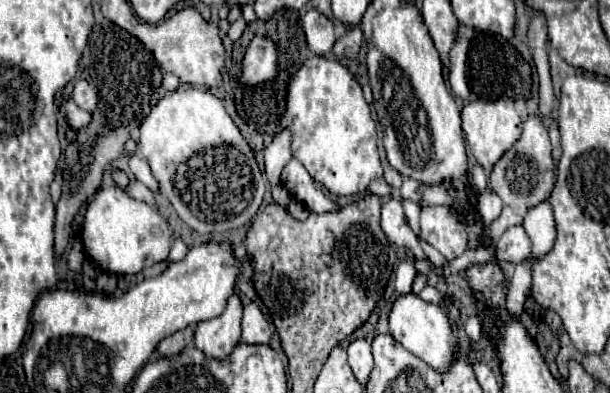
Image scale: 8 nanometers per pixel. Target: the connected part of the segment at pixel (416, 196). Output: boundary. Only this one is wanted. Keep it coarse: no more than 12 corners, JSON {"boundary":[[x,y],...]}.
{"boundary":[[404,179],[400,193],[402,199],[418,203],[422,185]]}

